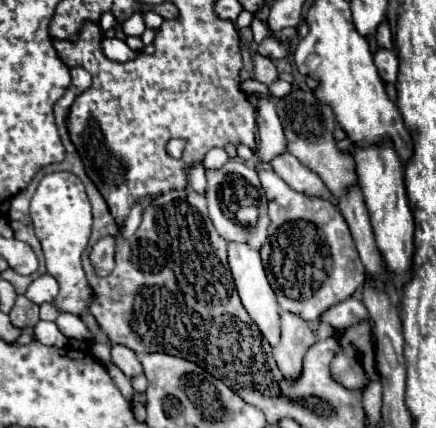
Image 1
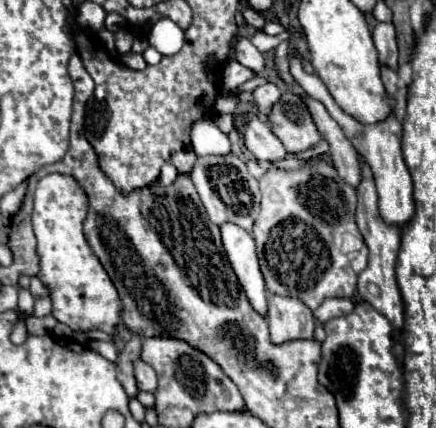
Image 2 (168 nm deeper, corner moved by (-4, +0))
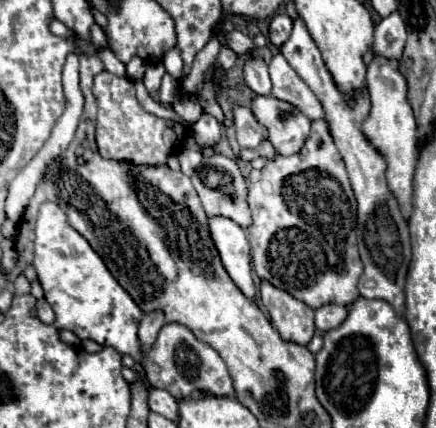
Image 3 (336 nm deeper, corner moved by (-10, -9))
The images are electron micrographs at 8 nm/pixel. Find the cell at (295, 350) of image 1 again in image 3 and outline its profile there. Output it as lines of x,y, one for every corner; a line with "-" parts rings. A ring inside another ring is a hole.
261,283
261,301
267,307
273,327
279,331
283,341
293,341
307,345
315,333
315,311
303,301
271,287
271,283

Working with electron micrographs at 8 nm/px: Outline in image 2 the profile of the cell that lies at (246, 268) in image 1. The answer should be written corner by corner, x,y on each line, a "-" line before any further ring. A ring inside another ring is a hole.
225,222
219,226
221,230
221,240
225,254
229,258
229,264
233,266
239,284
243,286
251,306
265,316
267,312
267,288
263,274
259,270
257,262
257,252
255,252
255,240
251,238
249,232
239,228
237,224

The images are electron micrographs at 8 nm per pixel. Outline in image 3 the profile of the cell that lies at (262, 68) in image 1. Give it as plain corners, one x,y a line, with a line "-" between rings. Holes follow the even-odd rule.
233,31
233,33
229,33
227,35
227,43
229,43
229,47
237,53
237,55
251,55
257,47
255,47
255,43
253,43
253,39
251,37
247,37
247,35
243,35
241,31

